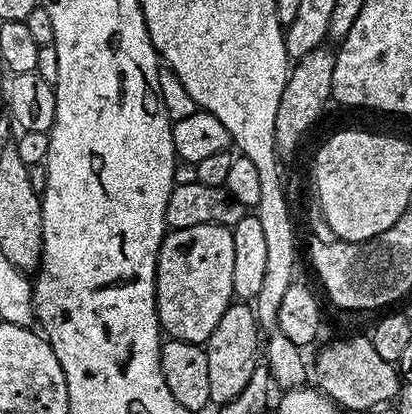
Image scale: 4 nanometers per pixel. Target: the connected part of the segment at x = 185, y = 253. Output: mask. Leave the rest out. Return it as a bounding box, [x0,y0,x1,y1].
[155,224,234,345]

